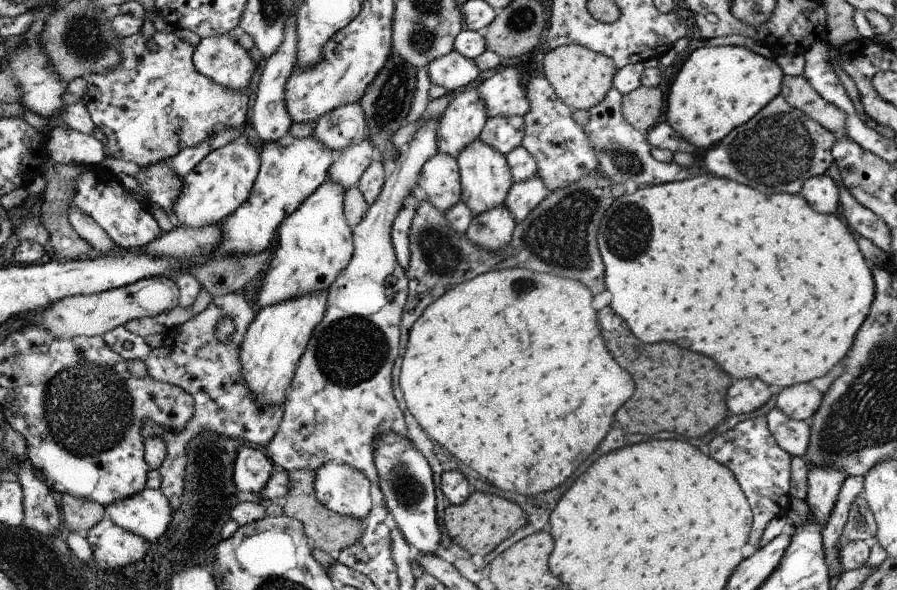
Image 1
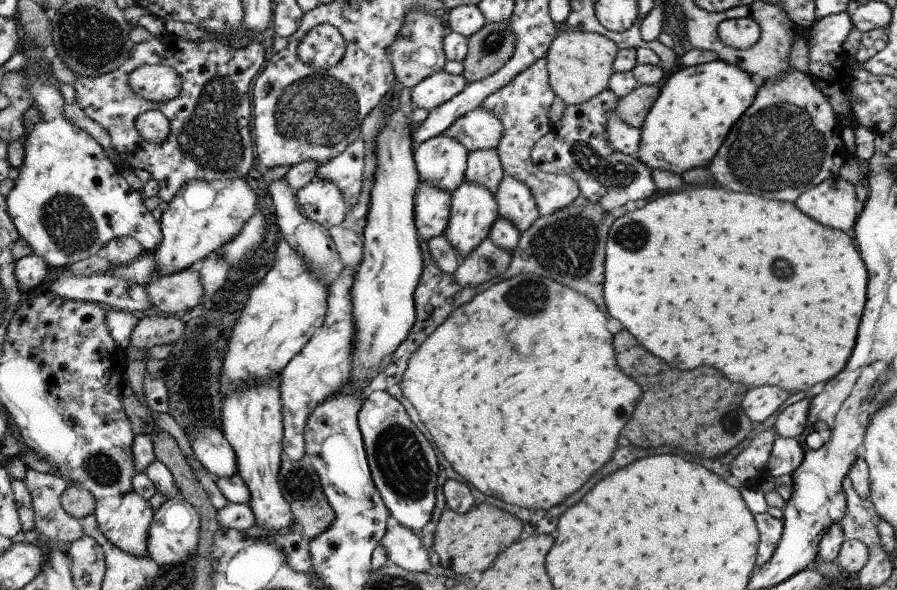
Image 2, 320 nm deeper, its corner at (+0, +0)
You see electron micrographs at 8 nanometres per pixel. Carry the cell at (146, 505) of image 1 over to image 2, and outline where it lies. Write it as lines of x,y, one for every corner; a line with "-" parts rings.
184,497
168,499
157,511
153,511
153,522
149,526
149,557
159,566
180,565
192,558
198,550
200,512

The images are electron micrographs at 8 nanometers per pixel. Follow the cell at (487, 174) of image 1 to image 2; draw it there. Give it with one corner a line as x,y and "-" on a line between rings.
466,181
452,193
452,218
449,219
444,235
457,250
459,266
467,255
488,238
490,229
498,218
496,195
488,186

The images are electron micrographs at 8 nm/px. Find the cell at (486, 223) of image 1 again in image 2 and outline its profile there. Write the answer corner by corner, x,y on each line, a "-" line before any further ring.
486,238
478,248
465,257
453,274
458,285
474,288
483,282
490,282
496,276
502,276
510,264
511,257
512,254
498,248
489,238

